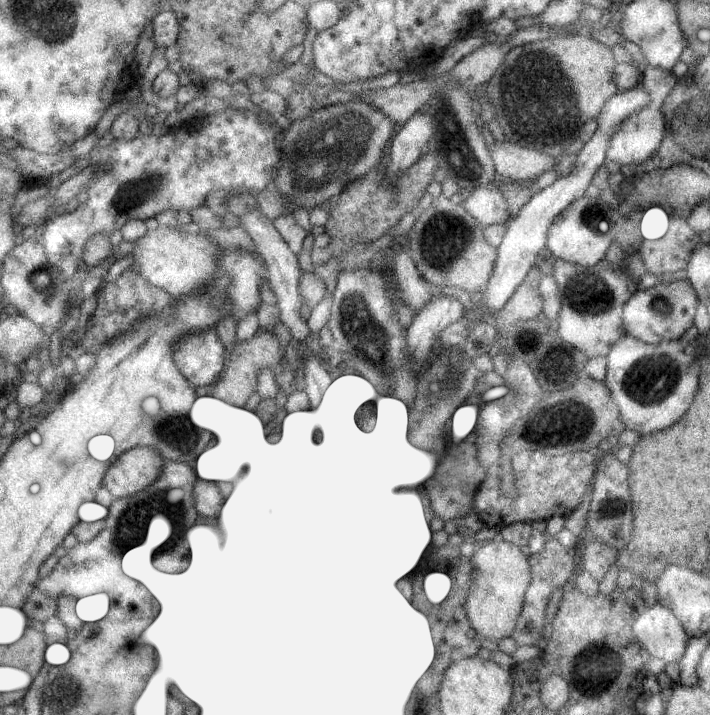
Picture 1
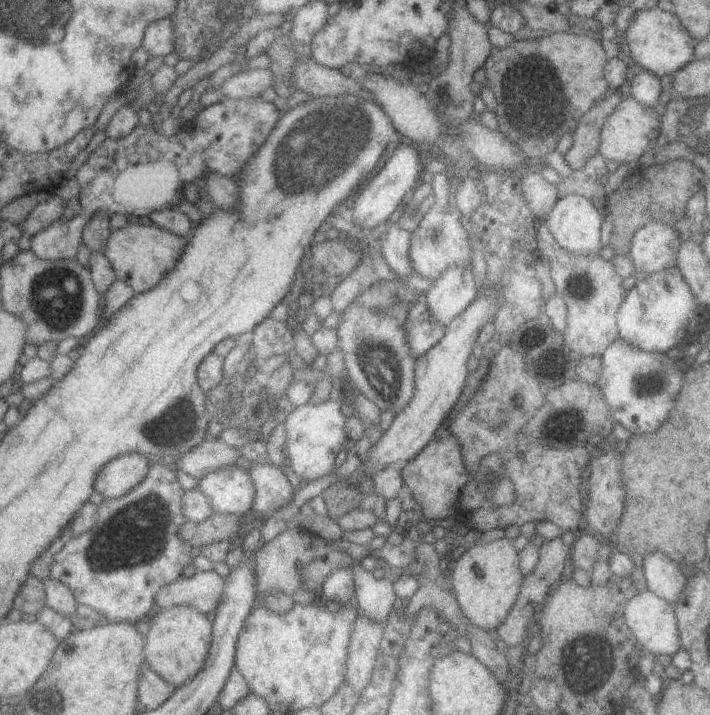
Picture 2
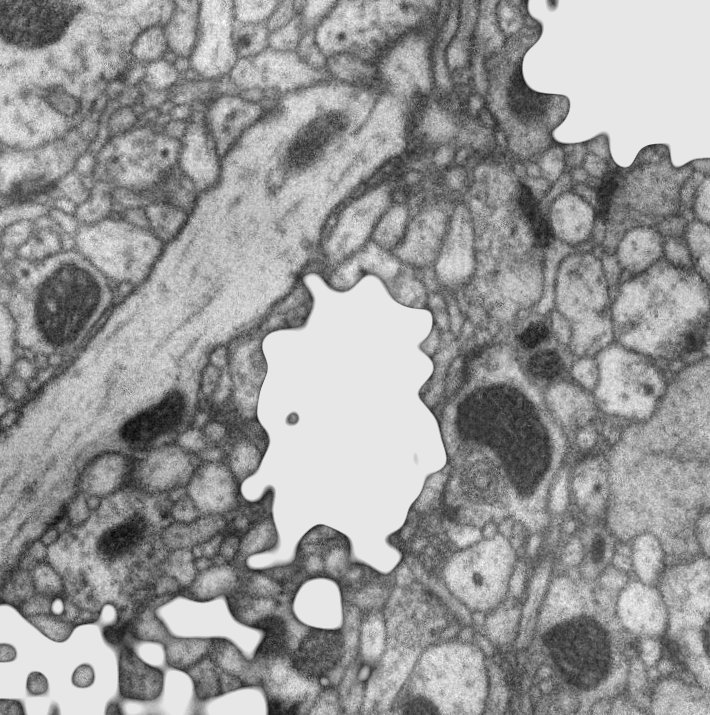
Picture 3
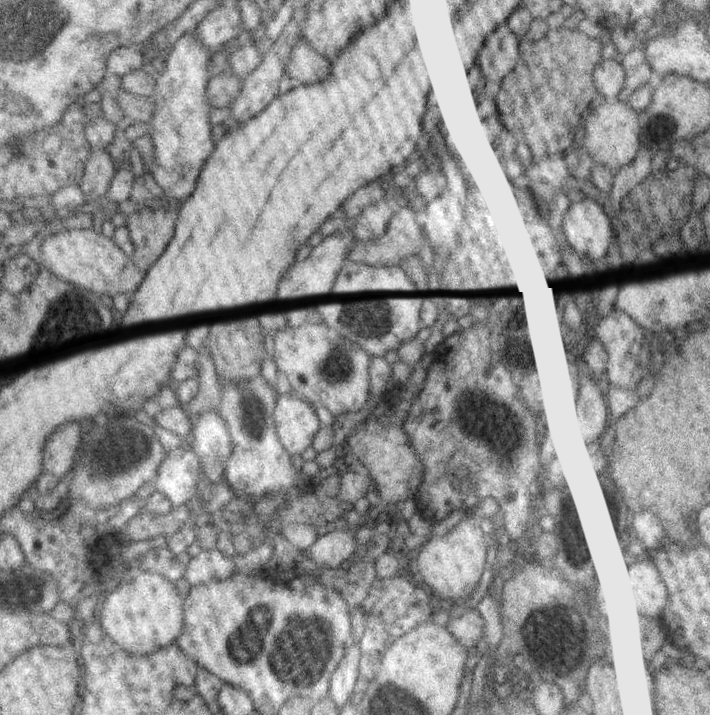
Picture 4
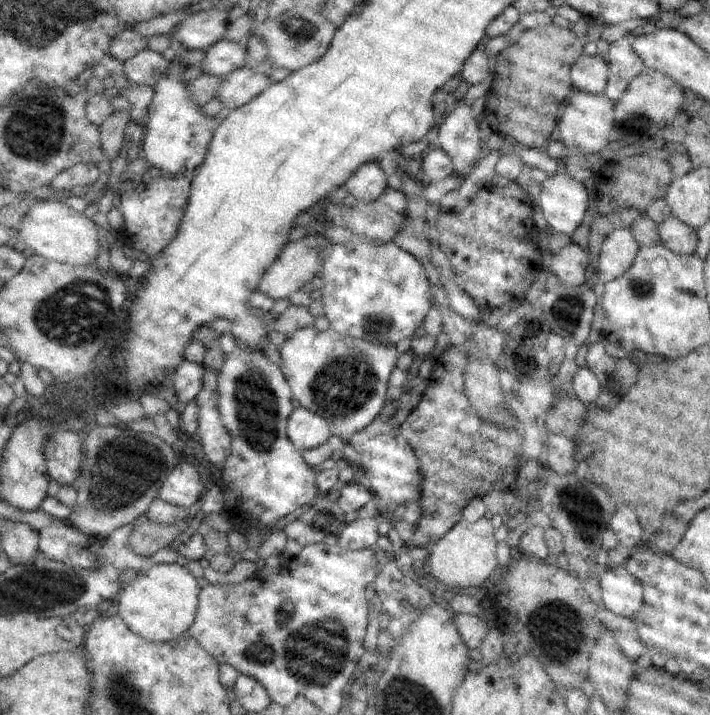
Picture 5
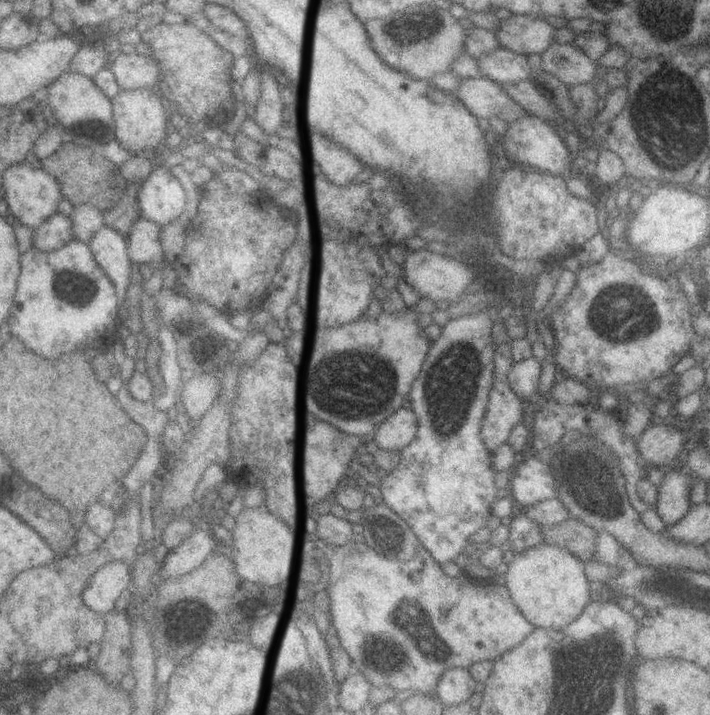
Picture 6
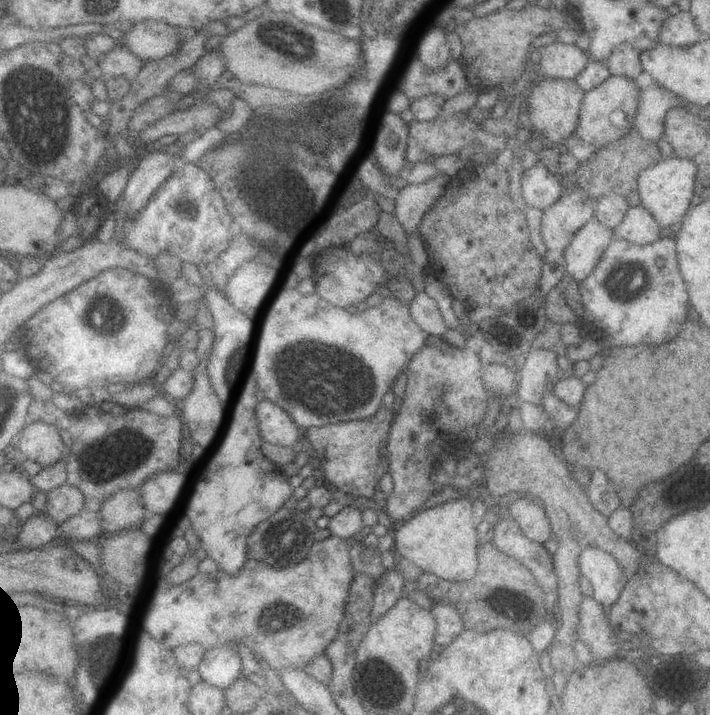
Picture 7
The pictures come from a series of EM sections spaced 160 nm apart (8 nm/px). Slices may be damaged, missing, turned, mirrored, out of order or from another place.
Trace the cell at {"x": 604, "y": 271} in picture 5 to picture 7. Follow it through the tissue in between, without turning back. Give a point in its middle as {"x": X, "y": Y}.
{"x": 587, "y": 244}

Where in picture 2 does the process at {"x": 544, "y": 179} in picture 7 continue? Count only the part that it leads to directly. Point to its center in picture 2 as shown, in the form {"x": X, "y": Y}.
{"x": 574, "y": 223}

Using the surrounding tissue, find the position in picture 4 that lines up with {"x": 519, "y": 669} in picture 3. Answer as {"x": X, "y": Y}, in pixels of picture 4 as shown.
{"x": 501, "y": 668}

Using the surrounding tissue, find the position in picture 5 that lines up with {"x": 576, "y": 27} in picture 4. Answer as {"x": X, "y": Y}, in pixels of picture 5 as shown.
{"x": 562, "y": 24}

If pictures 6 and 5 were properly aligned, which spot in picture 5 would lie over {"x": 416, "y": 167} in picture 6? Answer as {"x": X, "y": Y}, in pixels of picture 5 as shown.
{"x": 282, "y": 168}

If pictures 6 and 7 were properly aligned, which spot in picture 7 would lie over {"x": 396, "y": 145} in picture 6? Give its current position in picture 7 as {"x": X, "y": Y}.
{"x": 319, "y": 155}

